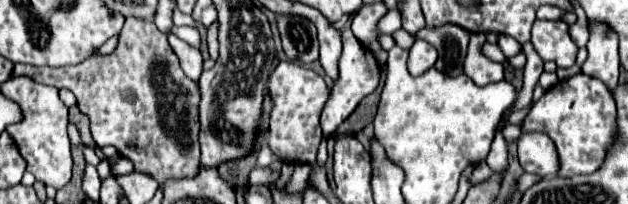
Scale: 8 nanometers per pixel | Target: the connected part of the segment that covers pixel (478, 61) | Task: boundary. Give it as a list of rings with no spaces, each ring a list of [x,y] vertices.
[[[472,33],[468,43],[468,53],[464,61],[464,75],[468,75],[478,85],[488,85],[504,79],[502,63],[494,63],[488,57],[482,57],[482,45],[486,43],[484,33]]]

